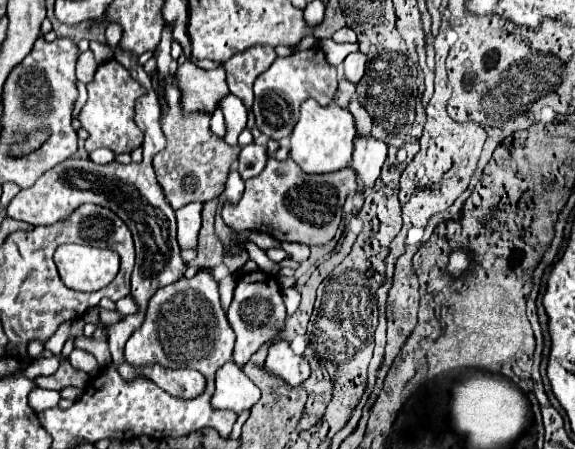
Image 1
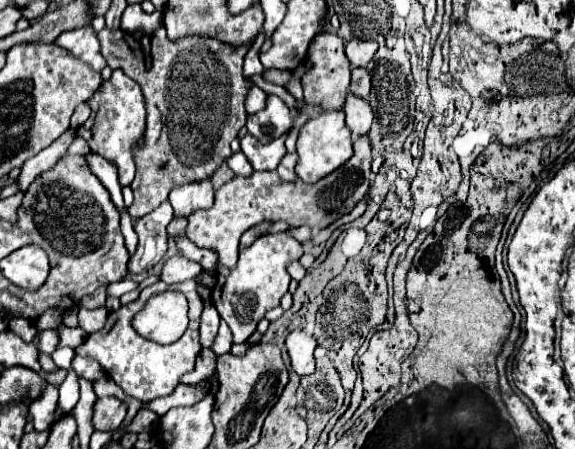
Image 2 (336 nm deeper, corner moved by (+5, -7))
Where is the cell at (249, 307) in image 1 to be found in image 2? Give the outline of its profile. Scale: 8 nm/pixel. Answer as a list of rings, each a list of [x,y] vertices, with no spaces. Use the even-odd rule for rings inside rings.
[[[287,233],[263,235],[249,249],[239,251],[239,263],[235,269],[227,269],[223,265],[217,267],[217,287],[213,287],[211,299],[219,315],[227,321],[233,333],[233,343],[243,343],[245,337],[251,337],[265,313],[279,307],[279,301],[287,293],[291,281],[287,265],[297,261],[303,253],[303,243],[295,241]]]

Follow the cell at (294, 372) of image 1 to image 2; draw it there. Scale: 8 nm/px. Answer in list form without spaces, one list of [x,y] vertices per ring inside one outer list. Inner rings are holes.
[[[291,331],[285,339],[289,357],[291,357],[291,365],[293,371],[299,377],[311,375],[315,371],[315,359],[313,359],[313,351],[317,347],[317,341],[313,335],[307,335],[303,331]]]

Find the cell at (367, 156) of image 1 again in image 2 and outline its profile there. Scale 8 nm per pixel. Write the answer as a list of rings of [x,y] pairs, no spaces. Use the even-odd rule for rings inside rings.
[[[349,93],[343,111],[347,115],[347,127],[351,129],[353,137],[363,137],[369,133],[371,121],[373,121],[373,111],[367,101]]]

